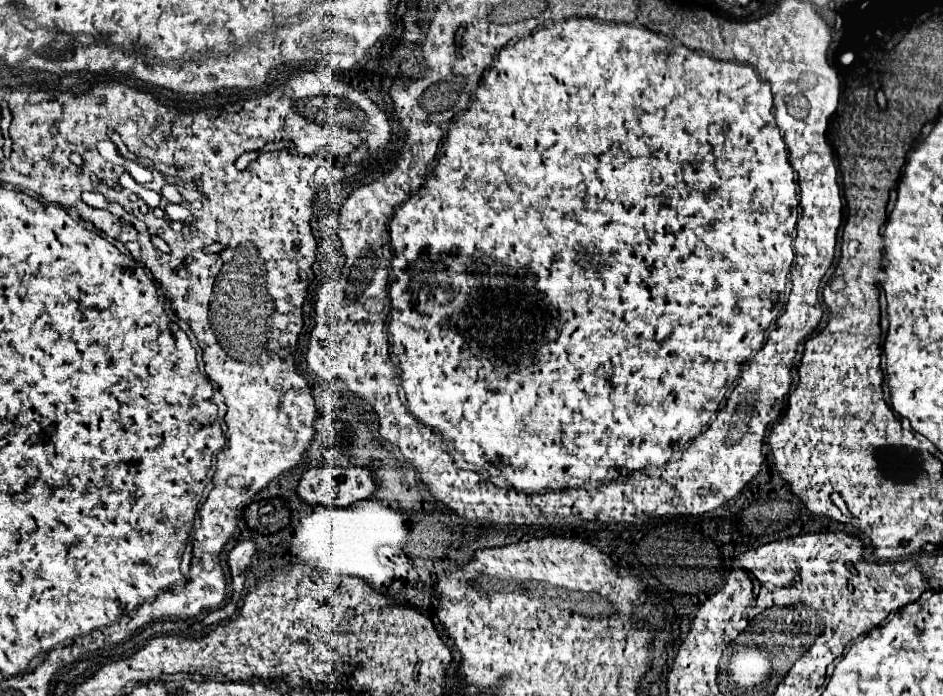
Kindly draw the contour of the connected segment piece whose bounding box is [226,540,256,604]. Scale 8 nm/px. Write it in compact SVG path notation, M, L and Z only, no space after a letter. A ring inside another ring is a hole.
M252 540L246 542L238 542L226 556L226 562L230 566L230 576L232 576L232 586L234 586L234 594L232 594L232 604L236 604L236 600L242 594L244 588L244 574L246 568L250 564L252 554L256 554L256 544Z

